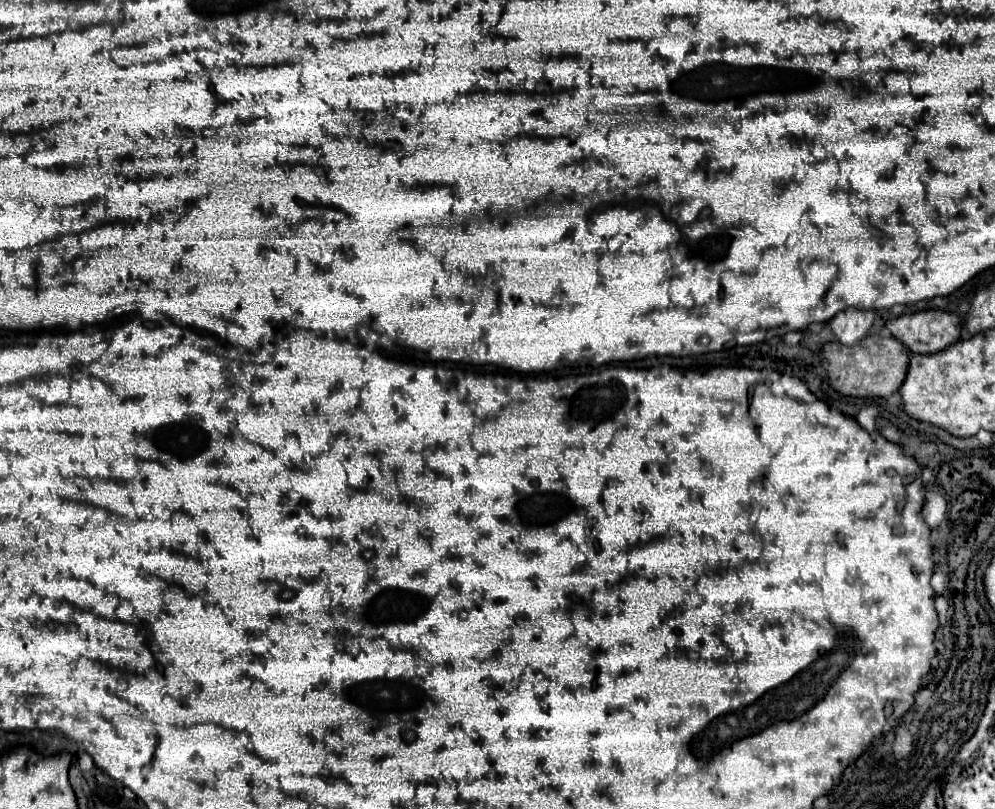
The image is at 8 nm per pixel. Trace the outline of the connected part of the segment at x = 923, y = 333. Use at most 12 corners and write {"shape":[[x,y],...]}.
{"shape":[[944,310],[906,314],[886,326],[914,354],[962,338]]}

